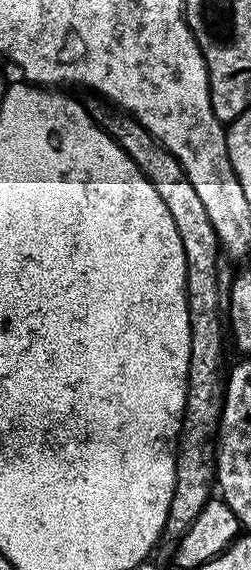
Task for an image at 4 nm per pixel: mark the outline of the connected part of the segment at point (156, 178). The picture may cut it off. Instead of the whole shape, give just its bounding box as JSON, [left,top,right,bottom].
[88,99,228,551]

